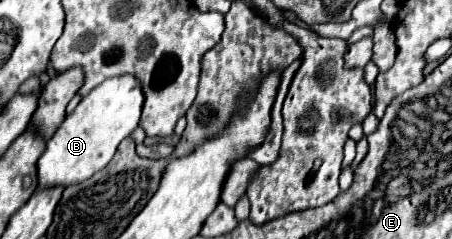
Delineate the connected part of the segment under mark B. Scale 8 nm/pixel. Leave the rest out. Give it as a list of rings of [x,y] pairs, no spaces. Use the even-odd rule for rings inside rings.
[[[131,74],[107,78],[105,82],[95,86],[87,96],[83,96],[77,108],[65,116],[63,124],[47,140],[47,150],[37,162],[37,188],[77,184],[103,170],[111,162],[119,142],[131,136],[131,132],[139,126],[143,100],[145,96],[141,90],[141,82]]]

